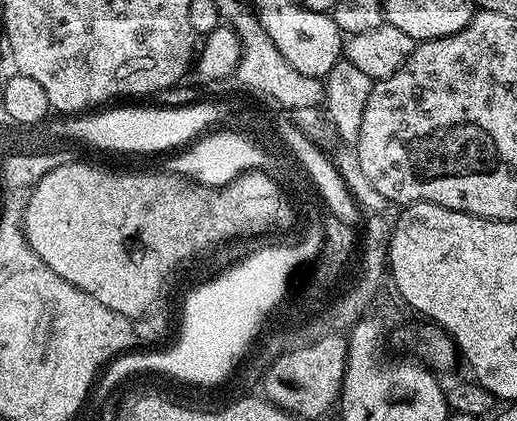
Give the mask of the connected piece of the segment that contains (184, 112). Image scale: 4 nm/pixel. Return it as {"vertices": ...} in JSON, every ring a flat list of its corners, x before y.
{"vertices":[[206,100,176,108,154,108,152,106,108,106,99,110,69,117,64,124,68,131,64,136,80,140,100,150,110,152,164,152,190,144,211,128,221,125,228,116,228,106,220,100]]}

